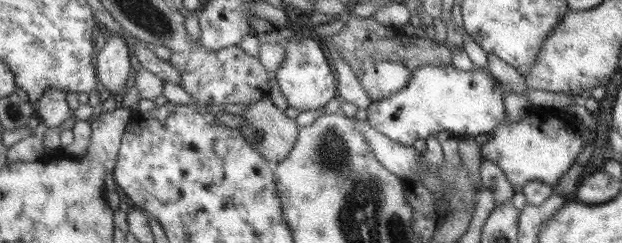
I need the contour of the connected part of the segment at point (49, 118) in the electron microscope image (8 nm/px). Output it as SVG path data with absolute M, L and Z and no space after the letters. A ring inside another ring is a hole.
M55 88L45 90L45 94L43 94L43 97L35 105L37 106L35 114L48 127L59 126L71 116L75 116L68 106L66 94L63 90L55 90Z

